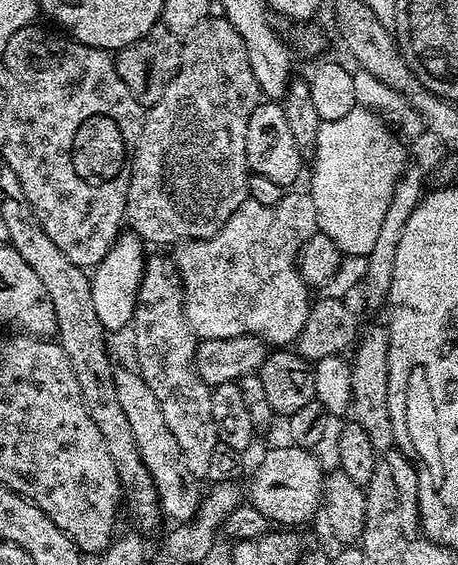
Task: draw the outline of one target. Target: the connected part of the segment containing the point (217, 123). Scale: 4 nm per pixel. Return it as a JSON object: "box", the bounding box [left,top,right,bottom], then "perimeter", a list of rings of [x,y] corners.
{"box":[125,17,263,245],"perimeter":[[[207,17],[195,29],[189,32],[181,49],[181,67],[175,73],[175,77],[167,85],[163,97],[159,97],[157,103],[152,104],[144,112],[141,120],[141,132],[137,138],[137,144],[133,147],[133,172],[127,189],[127,201],[125,202],[125,219],[133,225],[132,230],[140,235],[146,244],[169,243],[175,245],[186,239],[208,239],[216,234],[216,228],[226,223],[232,213],[239,209],[239,205],[249,198],[249,187],[243,183],[217,183],[217,179],[241,179],[250,174],[247,161],[247,121],[251,121],[251,113],[255,113],[257,104],[262,102],[263,96],[259,85],[255,81],[255,73],[251,69],[251,61],[247,55],[245,43],[237,30],[224,17]]]}

